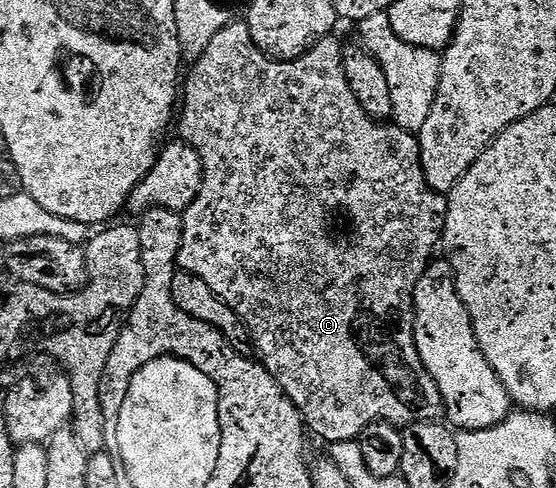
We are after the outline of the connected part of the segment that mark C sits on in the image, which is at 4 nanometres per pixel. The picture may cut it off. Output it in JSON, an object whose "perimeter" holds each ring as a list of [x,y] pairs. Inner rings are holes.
{"perimeter":[[[229,22],[222,33],[214,33],[214,41],[210,41],[210,45],[206,45],[206,49],[193,62],[196,64],[192,72],[189,75],[187,72],[182,83],[182,106],[178,111],[179,138],[196,150],[204,170],[199,197],[182,212],[184,228],[179,270],[202,277],[202,281],[206,281],[206,285],[210,285],[210,289],[214,289],[214,293],[218,293],[218,297],[226,301],[234,313],[238,313],[248,329],[251,346],[256,346],[255,354],[259,362],[299,409],[305,428],[311,434],[313,431],[318,438],[325,439],[328,445],[359,440],[362,429],[371,423],[393,423],[403,429],[415,423],[437,422],[444,415],[442,393],[438,393],[434,377],[430,377],[426,365],[422,365],[422,357],[418,357],[414,289],[441,246],[448,212],[447,198],[441,192],[430,189],[424,176],[419,138],[391,122],[372,119],[366,109],[358,105],[358,97],[354,97],[354,89],[350,89],[350,81],[346,81],[345,44],[339,43],[336,38],[335,34],[327,35],[297,59],[273,61],[254,45],[247,22]],[[339,211],[345,211],[352,218],[352,227],[356,230],[352,240],[339,239],[332,228]]]}

